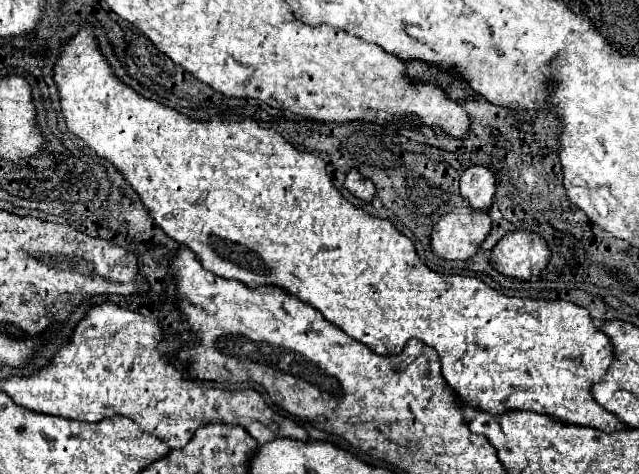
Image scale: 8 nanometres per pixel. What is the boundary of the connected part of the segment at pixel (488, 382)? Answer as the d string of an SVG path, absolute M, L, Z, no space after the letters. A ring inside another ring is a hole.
M85 23L79 27L77 35L71 37L69 41L65 41L61 45L61 53L55 59L55 67L53 67L53 81L57 85L59 91L59 101L61 101L61 113L63 119L67 123L67 129L71 133L75 133L89 149L93 149L99 157L103 157L105 161L109 161L123 177L125 181L133 187L133 191L139 195L141 203L145 205L145 209L149 211L149 215L155 219L155 223L177 243L189 247L191 251L197 253L201 265L225 279L237 279L243 281L245 285L277 285L289 293L293 293L297 299L313 305L315 309L319 309L323 313L323 317L337 325L339 329L343 329L349 337L365 343L367 347L371 347L375 353L381 355L391 355L401 351L401 347L405 345L407 339L419 339L425 345L433 347L439 353L441 359L441 369L443 369L443 377L447 379L447 383L451 385L451 389L455 389L461 399L465 399L469 405L481 407L489 413L505 413L507 409L529 409L535 413L547 413L551 417L559 417L561 421L567 423L577 423L577 425L589 425L589 427L597 427L603 431L617 431L623 427L623 423L613 417L613 413L605 411L603 407L599 407L593 397L589 395L589 387L597 381L603 379L609 363L613 361L613 349L609 339L591 323L589 311L575 305L575 303L567 303L567 301L545 301L545 299L521 299L521 297L507 297L495 289L491 289L487 283L483 283L477 277L463 277L463 275L441 275L431 271L417 255L415 245L409 237L405 237L389 219L379 219L373 217L369 213L365 213L361 207L355 207L353 203L349 203L333 185L333 181L327 175L325 169L325 161L315 155L315 153L307 153L307 151L297 151L291 143L287 143L277 131L273 129L263 129L257 121L253 119L243 119L243 117L211 117L209 121L195 121L171 107L165 107L153 99L147 99L143 95L139 95L133 87L129 87L127 83L123 83L113 67L107 63L105 55L99 49L99 41L95 39L95 27L91 23Z

